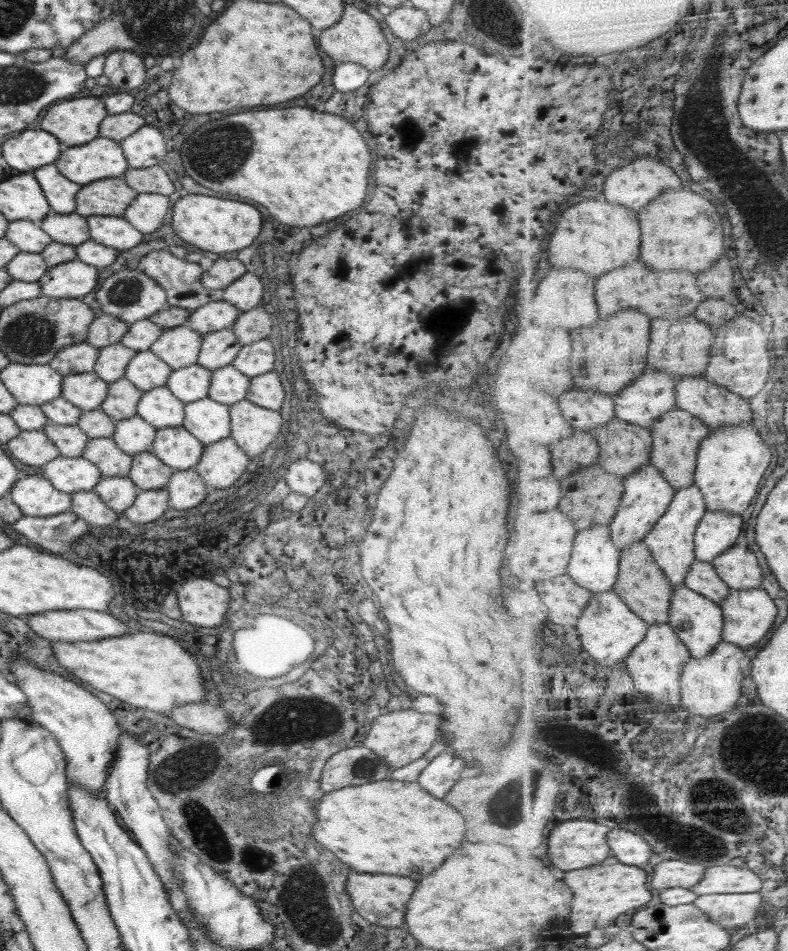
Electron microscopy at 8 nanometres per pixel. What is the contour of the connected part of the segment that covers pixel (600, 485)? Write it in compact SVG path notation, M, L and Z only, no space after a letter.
M600 464L580 469L579 473L572 474L561 485L564 486L564 500L561 500L560 508L572 516L580 531L594 525L611 525L625 495L625 480L608 472Z

